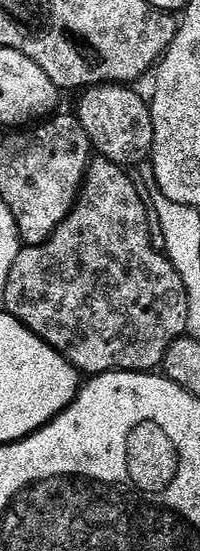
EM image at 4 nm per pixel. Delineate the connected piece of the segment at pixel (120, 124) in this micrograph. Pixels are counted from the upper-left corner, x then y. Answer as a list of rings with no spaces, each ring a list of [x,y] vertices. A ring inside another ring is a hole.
[[[97,85],[85,93],[81,106],[75,110],[83,131],[87,131],[89,144],[100,156],[105,157],[111,163],[122,167],[129,165],[141,165],[150,160],[153,152],[153,120],[149,114],[149,101],[141,98],[133,89],[125,85]]]

